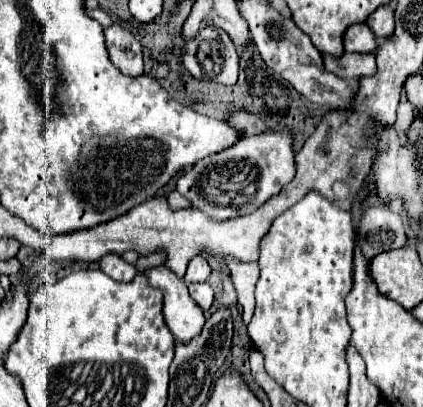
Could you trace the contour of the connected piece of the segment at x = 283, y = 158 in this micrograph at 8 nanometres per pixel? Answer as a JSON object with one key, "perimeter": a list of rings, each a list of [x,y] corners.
{"perimeter":[[[288,125],[268,127],[264,133],[244,137],[236,145],[200,159],[176,181],[176,191],[186,197],[192,207],[200,209],[212,219],[242,217],[258,209],[266,199],[280,193],[296,173],[294,159],[294,131]]]}

